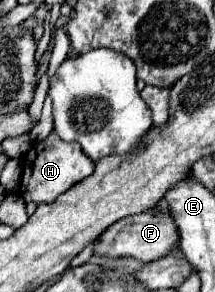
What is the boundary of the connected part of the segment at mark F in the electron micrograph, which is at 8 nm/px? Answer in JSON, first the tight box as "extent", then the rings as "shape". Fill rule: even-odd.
{"extent":[96,209,178,263],"shape":[[[154,209],[154,211],[130,215],[108,227],[98,239],[96,253],[108,257],[136,257],[144,263],[150,263],[154,259],[166,257],[168,253],[174,251],[174,247],[178,247],[178,227],[174,227],[174,217],[170,215],[170,211]]]}

